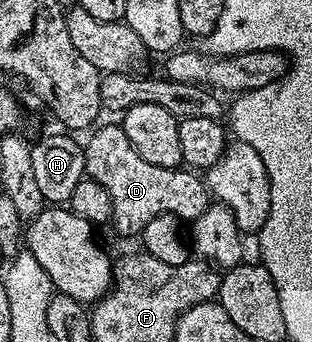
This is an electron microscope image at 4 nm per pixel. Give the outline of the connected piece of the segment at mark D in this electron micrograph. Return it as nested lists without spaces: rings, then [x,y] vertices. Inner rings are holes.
[[[123,125],[104,126],[101,130],[91,131],[92,139],[83,143],[84,148],[84,172],[87,177],[94,179],[102,188],[106,188],[112,205],[111,225],[116,225],[120,234],[143,235],[146,224],[154,220],[159,214],[172,214],[181,220],[191,220],[202,214],[210,205],[210,191],[205,179],[199,173],[188,168],[158,168],[158,164],[150,164],[134,152],[134,144],[126,140],[126,132]]]

